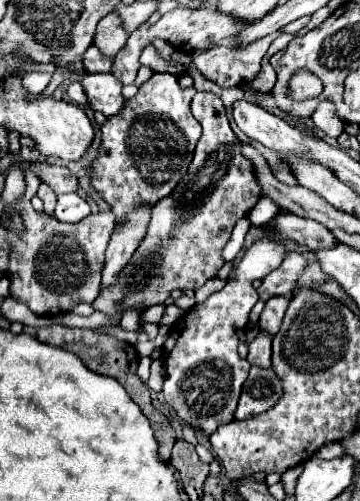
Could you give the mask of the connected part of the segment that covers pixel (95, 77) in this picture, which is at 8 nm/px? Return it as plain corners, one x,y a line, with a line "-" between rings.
87,74
81,78
81,86
91,110
99,110
105,116
113,116
123,108
121,88
123,84
113,74

